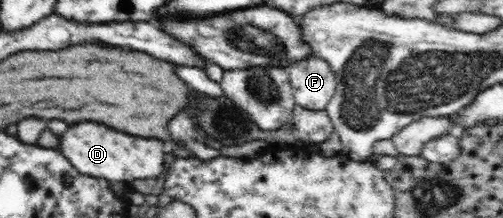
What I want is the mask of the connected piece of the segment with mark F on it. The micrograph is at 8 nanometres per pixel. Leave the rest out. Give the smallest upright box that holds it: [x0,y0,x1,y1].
[286,56,337,111]

